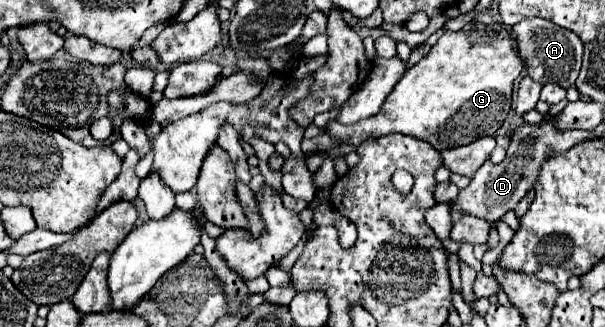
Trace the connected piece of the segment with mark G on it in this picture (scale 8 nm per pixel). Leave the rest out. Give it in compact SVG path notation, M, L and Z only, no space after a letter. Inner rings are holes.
M475 18L459 32L445 32L437 40L437 44L429 50L429 54L425 58L421 58L421 62L417 62L411 70L405 72L405 76L397 82L393 92L387 96L379 114L375 114L367 120L359 120L353 126L343 126L337 120L333 120L333 122L329 122L327 132L333 138L339 138L341 142L347 142L353 146L359 146L367 138L381 138L381 136L387 136L393 132L425 140L435 150L471 144L479 136L493 136L501 128L505 116L511 110L513 82L519 78L523 66L525 66L525 62L521 60L521 56L517 52L517 44L511 36L511 30L497 20Z

